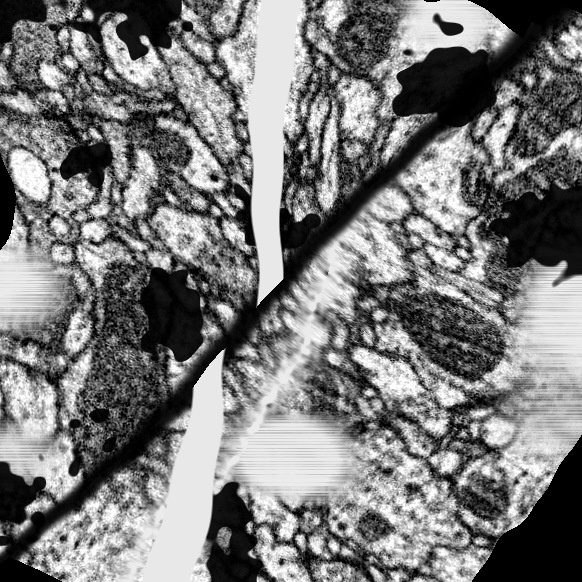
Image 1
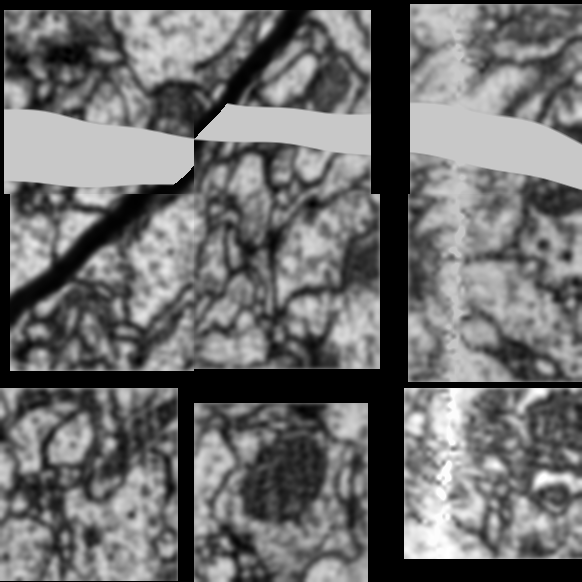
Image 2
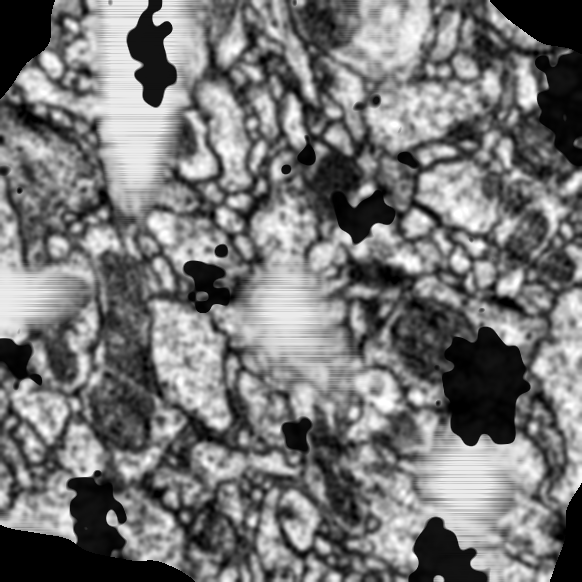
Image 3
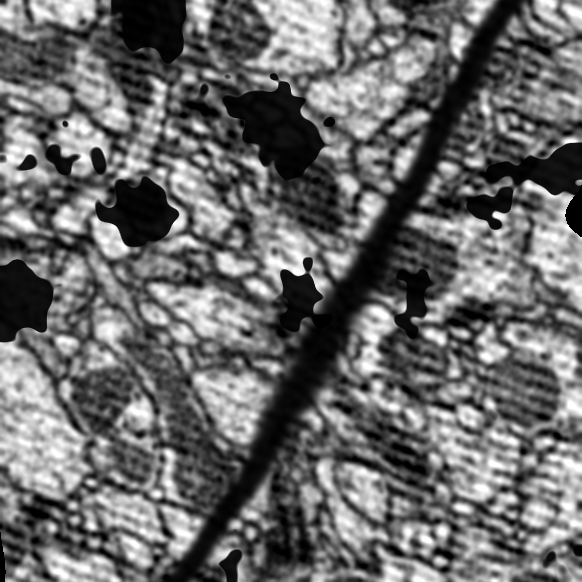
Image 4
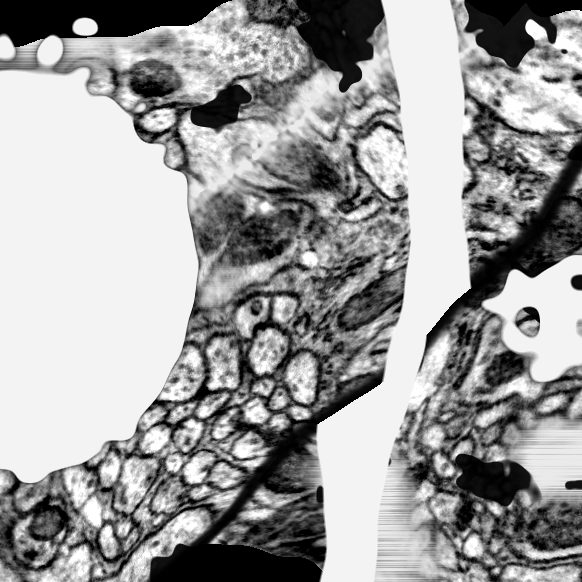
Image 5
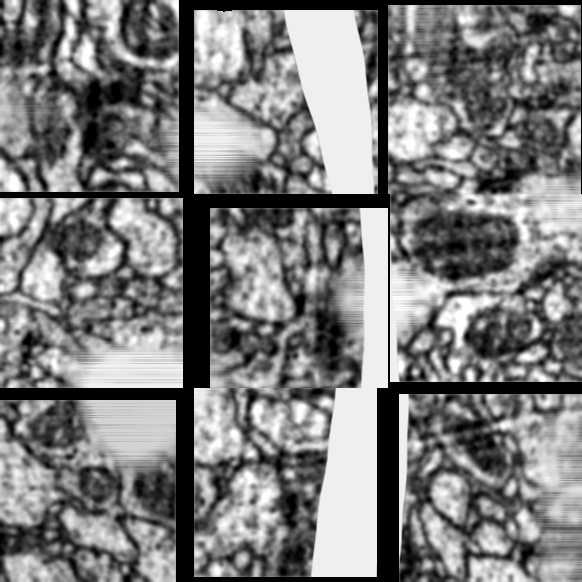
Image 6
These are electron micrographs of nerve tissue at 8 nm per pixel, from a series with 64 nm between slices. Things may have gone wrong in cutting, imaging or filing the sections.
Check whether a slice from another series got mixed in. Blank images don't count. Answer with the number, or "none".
5

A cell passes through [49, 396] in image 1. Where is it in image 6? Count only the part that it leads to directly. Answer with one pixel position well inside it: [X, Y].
[93, 530]

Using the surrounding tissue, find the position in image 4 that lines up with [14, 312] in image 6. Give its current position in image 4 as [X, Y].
[73, 257]

